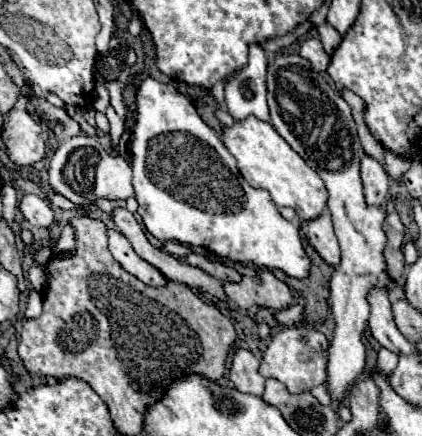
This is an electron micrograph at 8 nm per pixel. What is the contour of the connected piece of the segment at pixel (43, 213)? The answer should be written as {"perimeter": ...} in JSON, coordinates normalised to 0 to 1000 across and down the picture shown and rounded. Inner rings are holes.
{"perimeter":[[[81,445],[52,450],[47,486],[52,486],[57,505],[66,505],[76,518],[90,518],[90,523],[114,523],[123,514],[123,500],[128,500],[118,463],[109,463]]]}

